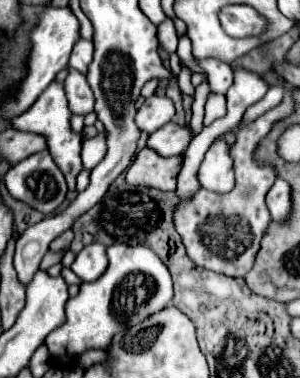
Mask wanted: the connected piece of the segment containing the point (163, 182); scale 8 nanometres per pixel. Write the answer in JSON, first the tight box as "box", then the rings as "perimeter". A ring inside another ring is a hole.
{"box":[127,147,183,191],"perimeter":[[[147,147],[135,155],[127,171],[127,183],[155,187],[159,191],[175,191],[181,165],[183,157],[161,157]]]}

